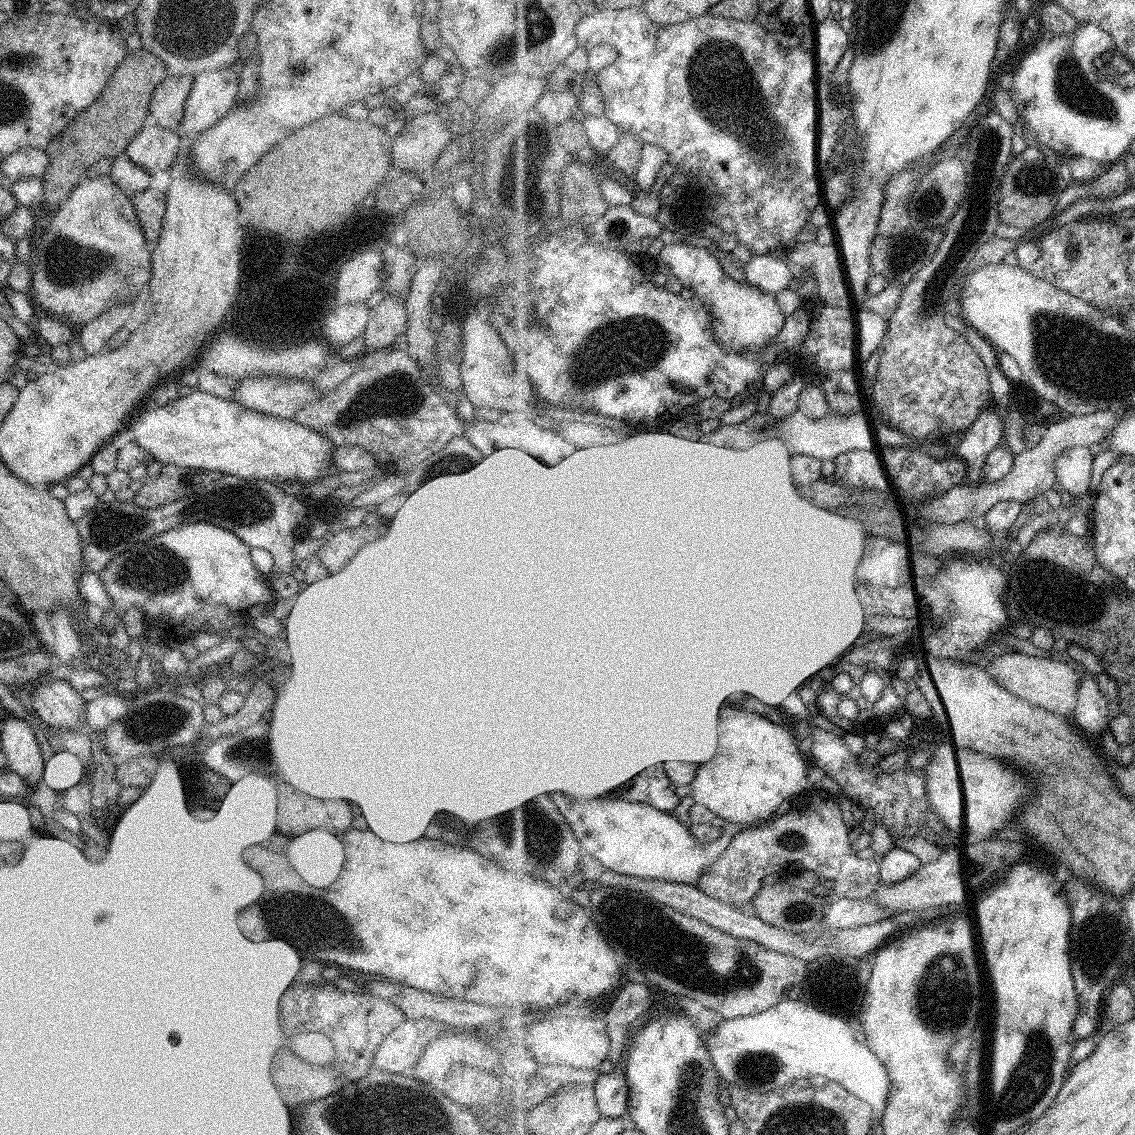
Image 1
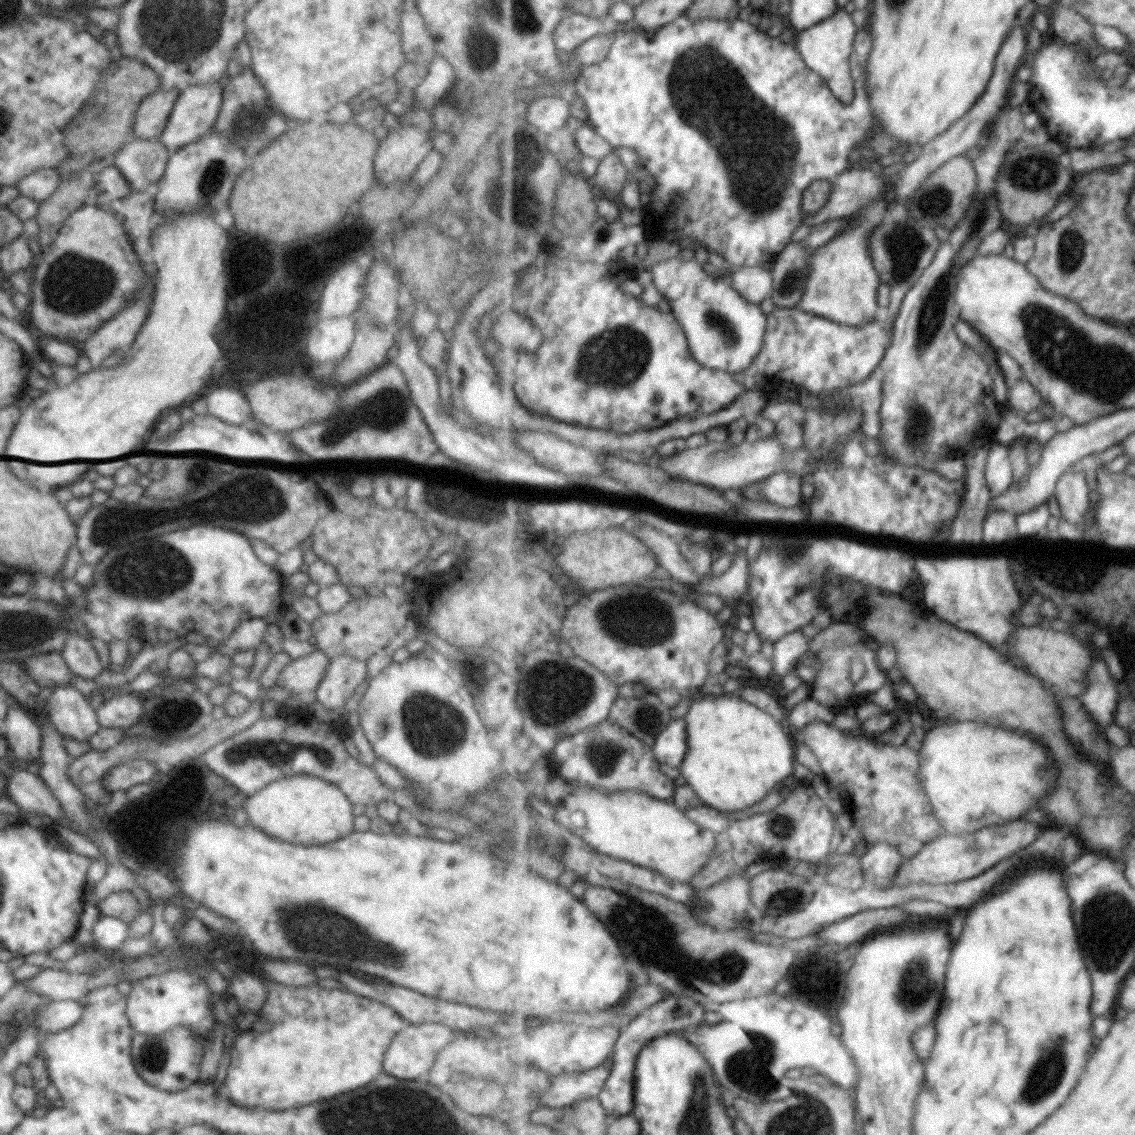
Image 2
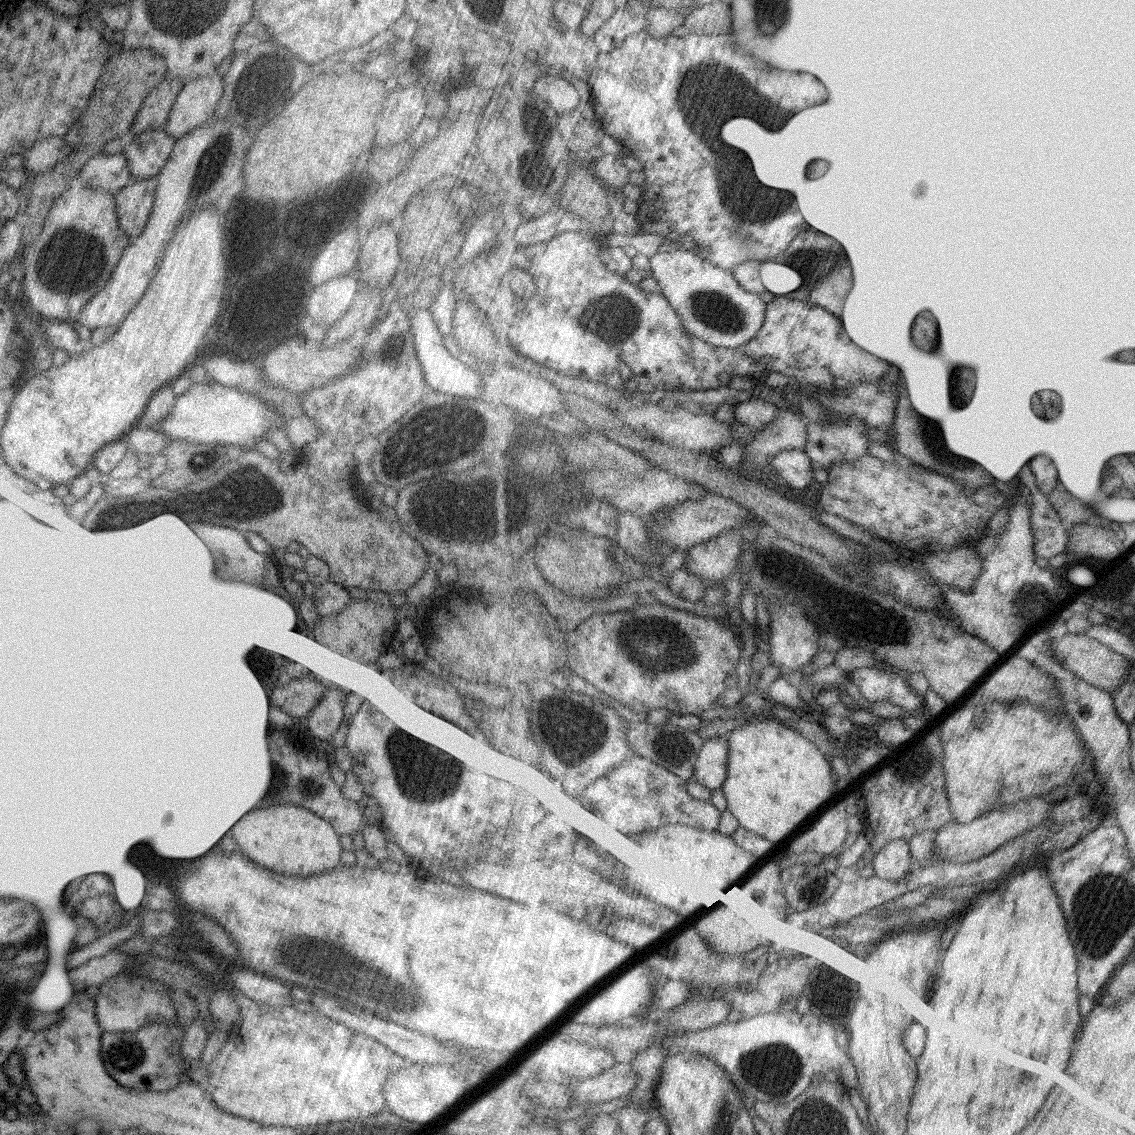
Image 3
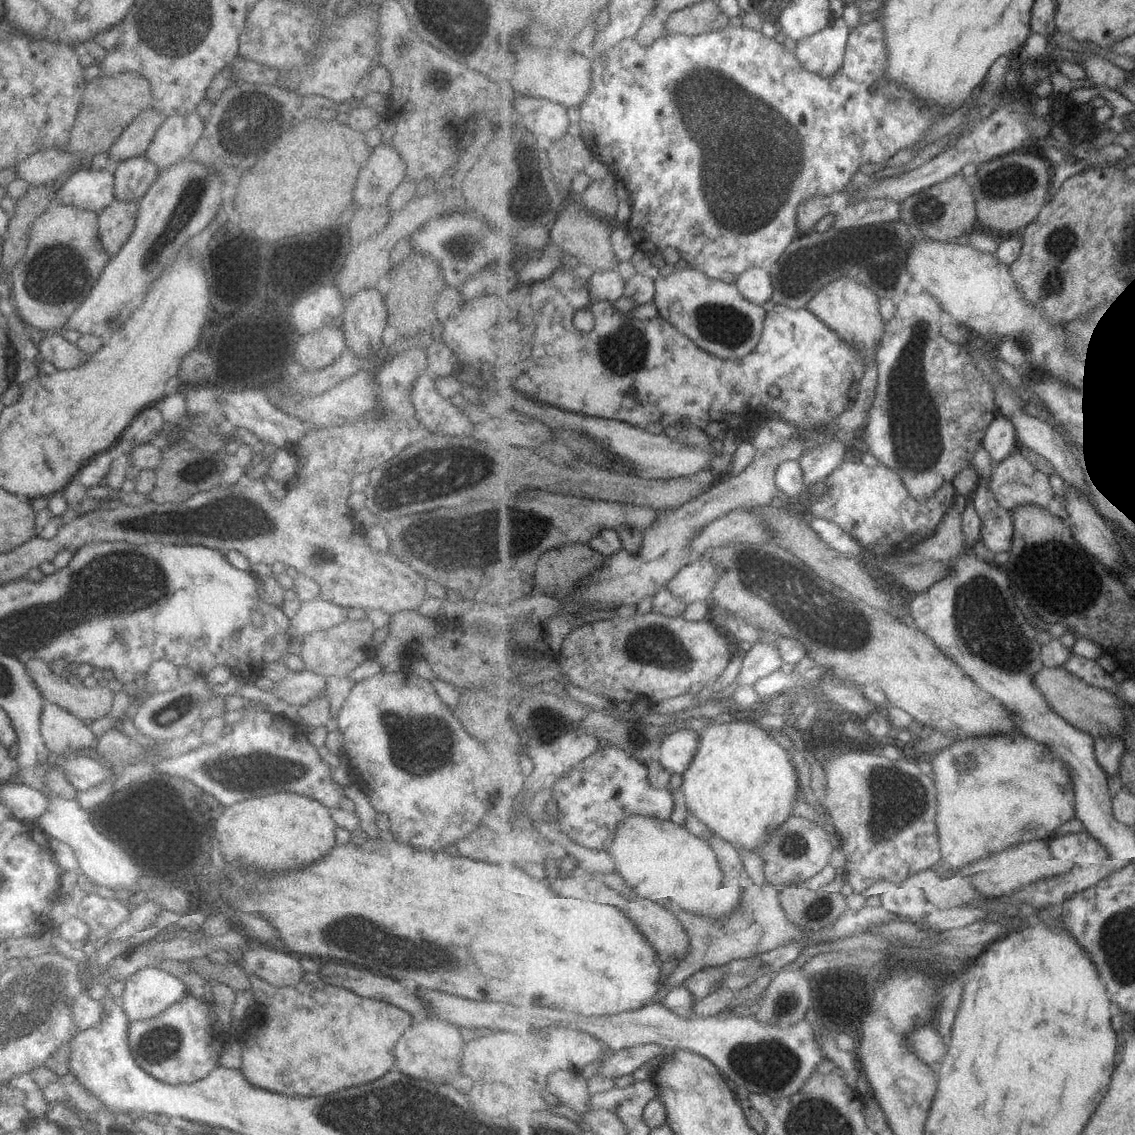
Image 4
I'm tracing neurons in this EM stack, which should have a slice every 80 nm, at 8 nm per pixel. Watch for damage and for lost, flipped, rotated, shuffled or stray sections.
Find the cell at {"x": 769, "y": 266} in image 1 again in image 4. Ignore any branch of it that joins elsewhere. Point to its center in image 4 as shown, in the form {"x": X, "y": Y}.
{"x": 757, "y": 285}

